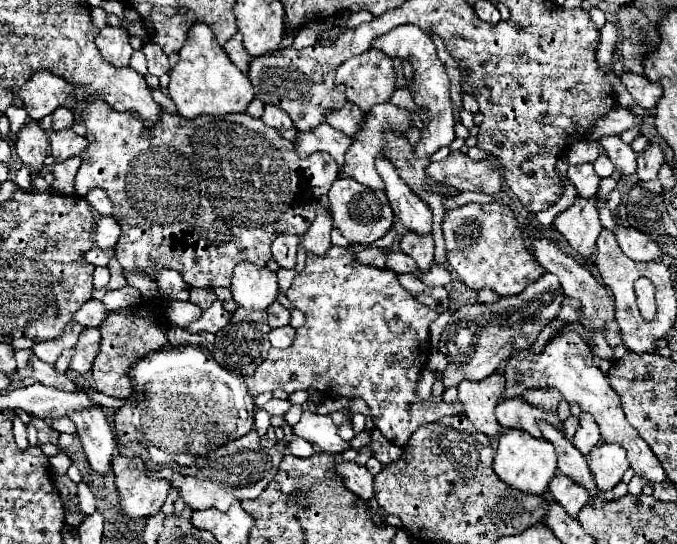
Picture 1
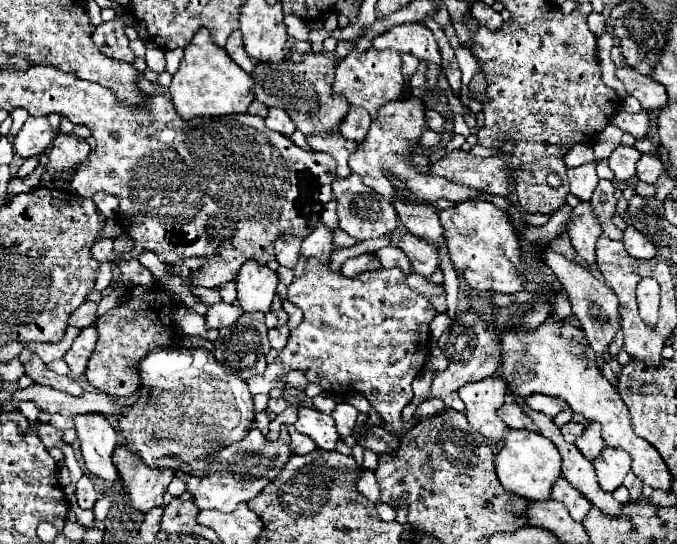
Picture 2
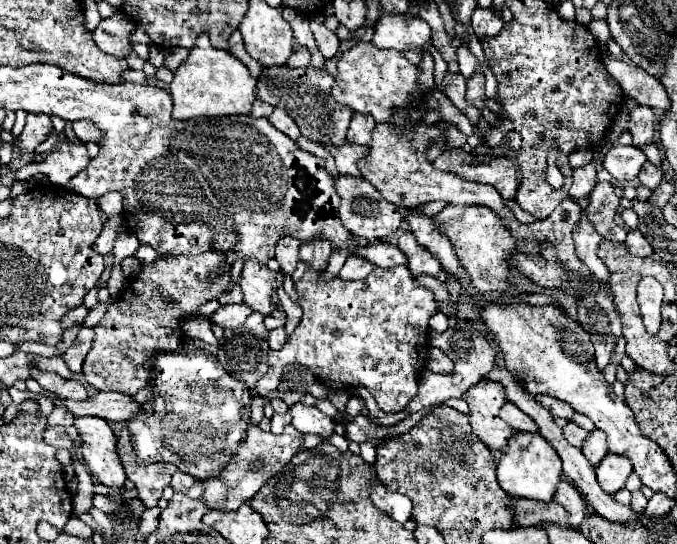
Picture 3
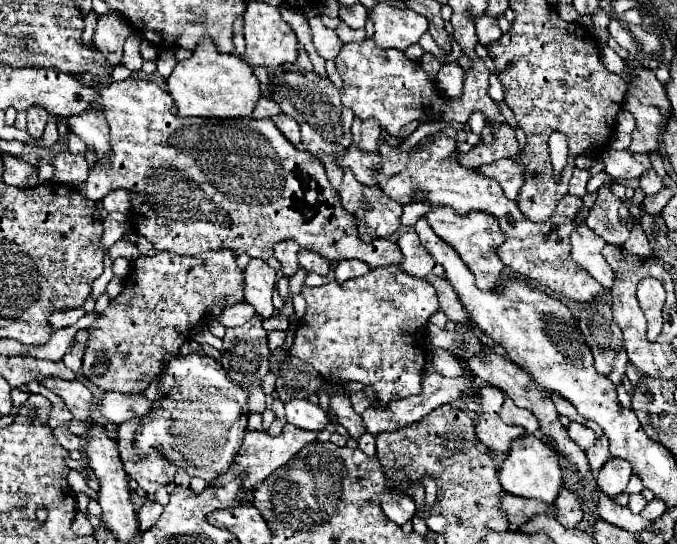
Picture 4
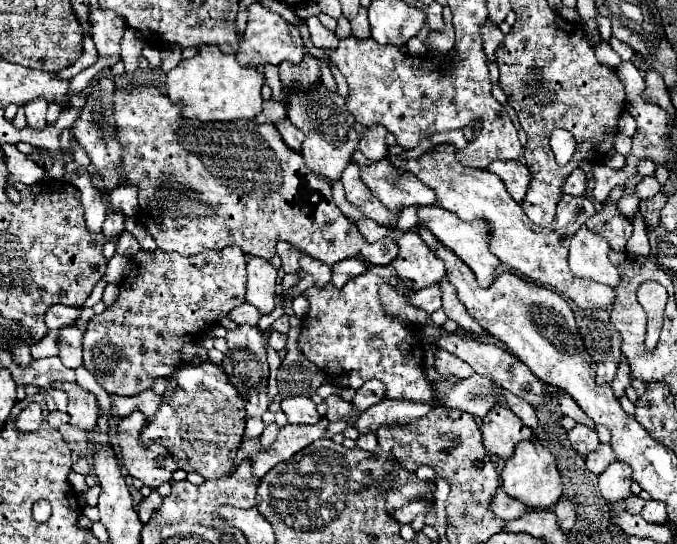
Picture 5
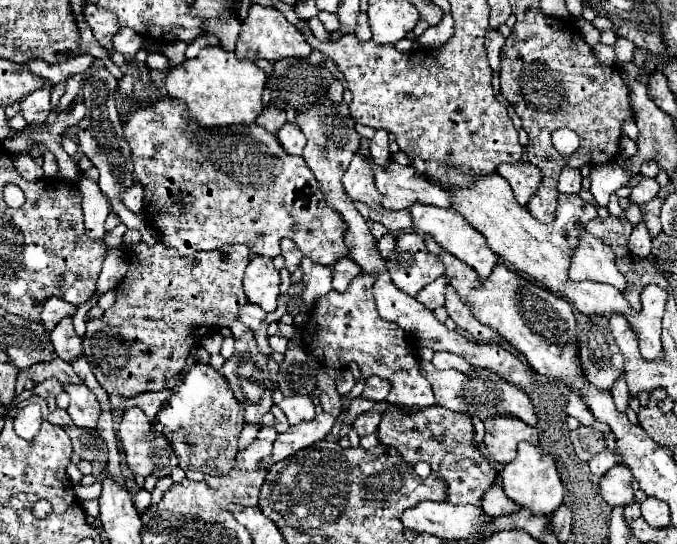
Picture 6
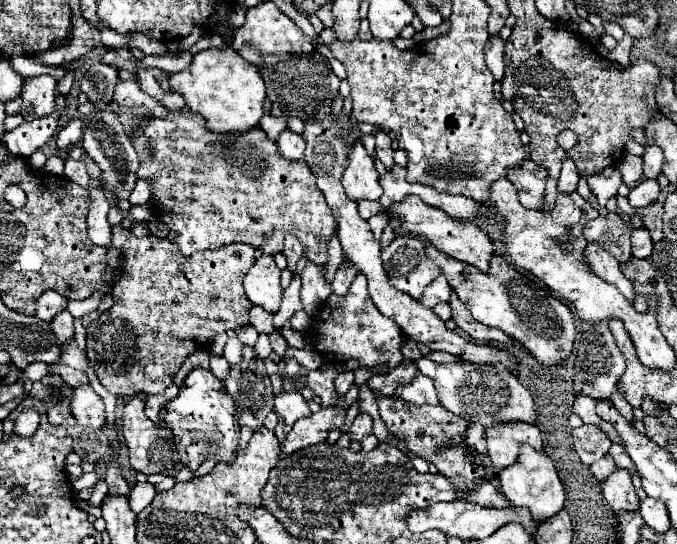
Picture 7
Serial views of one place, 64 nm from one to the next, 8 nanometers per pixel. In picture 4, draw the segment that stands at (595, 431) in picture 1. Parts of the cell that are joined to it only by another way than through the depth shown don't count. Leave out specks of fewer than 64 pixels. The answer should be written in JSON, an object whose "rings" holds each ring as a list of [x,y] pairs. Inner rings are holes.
{"rings":[[[600,436],[596,440],[596,444],[586,450],[586,456],[588,456],[588,462],[590,462],[590,470],[592,472],[598,472],[612,458],[612,454],[608,450],[608,438],[606,436]]]}

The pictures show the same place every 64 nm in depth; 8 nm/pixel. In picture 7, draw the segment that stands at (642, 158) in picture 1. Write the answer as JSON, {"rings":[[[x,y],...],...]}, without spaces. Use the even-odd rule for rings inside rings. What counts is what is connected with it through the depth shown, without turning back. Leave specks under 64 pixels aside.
{"rings":[[[640,180],[628,194],[628,200],[630,200],[630,206],[634,208],[642,208],[642,206],[648,206],[652,202],[658,200],[658,194],[660,194],[660,186],[656,180]]]}

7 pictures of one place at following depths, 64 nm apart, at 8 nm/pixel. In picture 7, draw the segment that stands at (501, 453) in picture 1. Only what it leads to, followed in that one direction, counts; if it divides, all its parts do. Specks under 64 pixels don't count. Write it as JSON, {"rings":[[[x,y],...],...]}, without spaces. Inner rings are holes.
{"rings":[[[530,446],[520,448],[518,462],[504,468],[498,474],[498,480],[500,480],[500,492],[504,494],[504,498],[512,506],[528,508],[532,512],[532,520],[540,520],[540,524],[550,520],[552,516],[556,516],[564,508],[564,500],[566,500],[564,486],[562,486],[562,482],[558,478],[554,462],[544,452],[536,452]]]}

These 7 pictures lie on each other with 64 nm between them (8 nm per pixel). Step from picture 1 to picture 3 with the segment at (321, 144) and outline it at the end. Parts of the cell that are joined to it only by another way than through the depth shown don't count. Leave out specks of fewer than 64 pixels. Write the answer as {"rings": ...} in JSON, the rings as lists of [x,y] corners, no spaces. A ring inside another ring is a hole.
{"rings":[[[346,142],[344,146],[340,146],[340,148],[332,148],[332,150],[326,146],[326,150],[334,156],[334,160],[336,160],[336,168],[338,168],[338,172],[340,172],[340,174],[360,176],[358,162],[360,162],[360,158],[368,156],[368,148]]]}

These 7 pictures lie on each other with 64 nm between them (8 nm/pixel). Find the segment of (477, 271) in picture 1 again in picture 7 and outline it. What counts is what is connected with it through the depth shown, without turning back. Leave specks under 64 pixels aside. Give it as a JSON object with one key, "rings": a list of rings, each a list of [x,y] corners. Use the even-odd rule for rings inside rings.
{"rings":[[[406,196],[404,200],[400,200],[400,204],[392,204],[392,208],[388,208],[388,214],[400,222],[400,228],[406,234],[416,236],[416,238],[424,238],[426,242],[434,244],[440,252],[444,252],[450,258],[472,264],[482,272],[488,270],[488,262],[494,254],[494,246],[492,246],[492,240],[476,224],[458,222],[458,220],[450,218],[444,210],[424,204],[418,196]]]}

